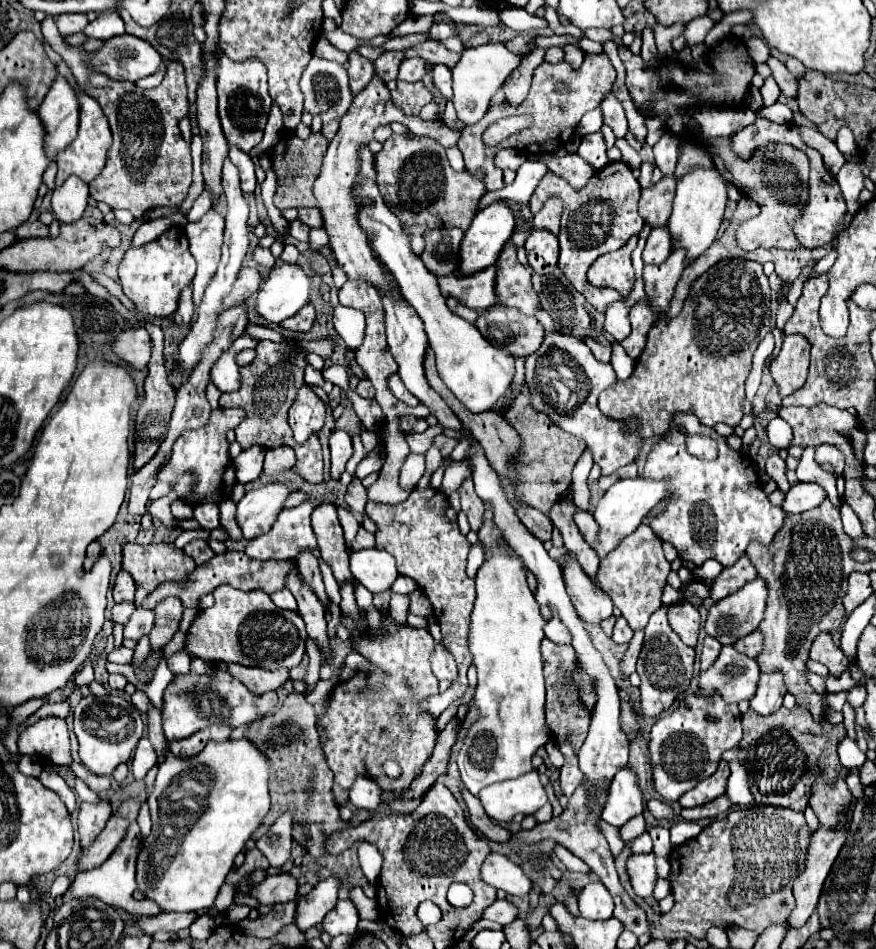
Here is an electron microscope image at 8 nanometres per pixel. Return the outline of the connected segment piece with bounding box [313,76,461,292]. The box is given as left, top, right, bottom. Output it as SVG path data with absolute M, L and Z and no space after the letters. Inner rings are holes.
M377 76L373 78L373 82L361 90L353 104L351 104L351 110L343 116L341 124L339 124L339 130L335 134L335 138L331 140L329 144L329 150L325 154L325 160L323 160L323 166L321 166L321 172L315 180L315 186L313 186L313 194L315 194L315 200L317 200L317 206L323 214L323 220L325 220L325 230L331 238L331 250L335 252L335 258L337 258L337 264L343 268L343 272L347 274L349 280L365 280L365 282L371 282L375 288L381 288L385 292L389 291L390 286L393 286L395 282L395 276L391 272L387 272L381 262L373 256L371 252L371 246L369 242L365 240L365 234L359 230L357 226L357 220L355 220L355 206L351 204L351 184L355 182L357 178L357 170L359 170L359 150L365 148L371 138L373 138L373 130L379 126L379 124L389 124L389 122L401 122L405 124L413 134L425 134L425 136L431 136L435 140L441 142L443 148L453 148L457 146L461 134L455 132L455 130L449 130L445 124L437 122L437 120L415 120L413 116L405 116L401 114L395 106L391 106L389 102L389 90L385 86L385 82L377 80Z

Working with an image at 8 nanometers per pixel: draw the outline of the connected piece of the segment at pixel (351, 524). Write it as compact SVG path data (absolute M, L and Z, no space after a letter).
M336 505L339 521L344 531L344 538L347 546L347 553L350 555L353 550L350 546L352 540L356 537L360 523L354 515L346 508Z

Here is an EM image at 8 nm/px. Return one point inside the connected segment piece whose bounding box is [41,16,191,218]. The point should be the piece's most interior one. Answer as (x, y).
(148, 165)

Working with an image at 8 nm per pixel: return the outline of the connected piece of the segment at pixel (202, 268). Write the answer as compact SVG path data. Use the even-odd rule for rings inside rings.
M205 214L197 222L189 222L185 226L185 234L189 238L189 250L197 260L197 274L193 278L193 302L199 304L207 282L211 282L223 244L223 216L221 214Z

